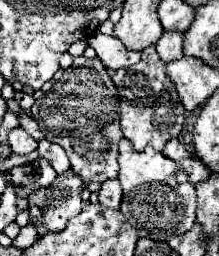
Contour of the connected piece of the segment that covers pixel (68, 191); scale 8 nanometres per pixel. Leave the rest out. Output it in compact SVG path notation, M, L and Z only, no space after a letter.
M69 169L67 173L57 175L51 187L33 191L27 197L29 223L35 223L37 237L43 237L51 231L63 231L67 227L67 221L83 209L81 187L81 177Z

